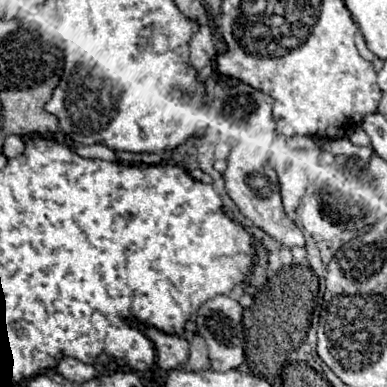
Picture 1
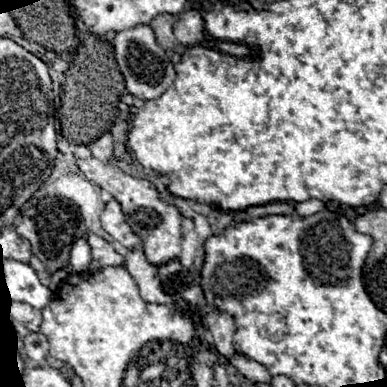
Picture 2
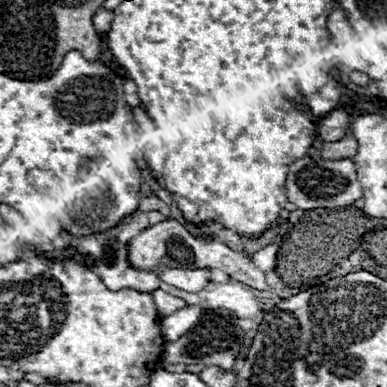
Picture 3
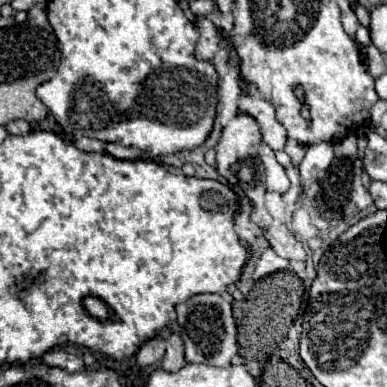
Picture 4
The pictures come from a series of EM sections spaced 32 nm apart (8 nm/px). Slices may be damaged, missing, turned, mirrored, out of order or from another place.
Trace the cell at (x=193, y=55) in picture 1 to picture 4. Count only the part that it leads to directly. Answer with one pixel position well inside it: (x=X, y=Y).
(x=208, y=46)

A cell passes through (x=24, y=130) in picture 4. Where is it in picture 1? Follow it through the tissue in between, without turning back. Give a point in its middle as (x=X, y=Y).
(x=13, y=147)

